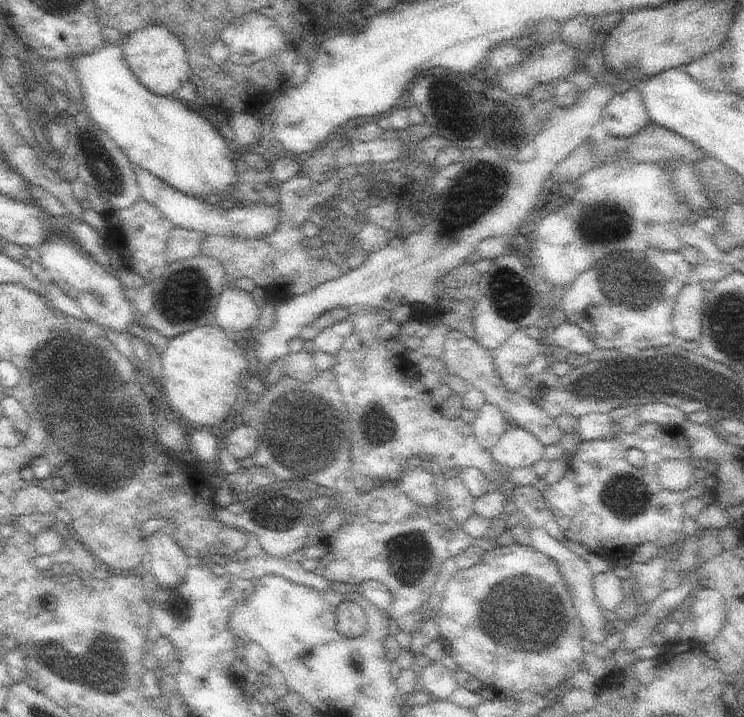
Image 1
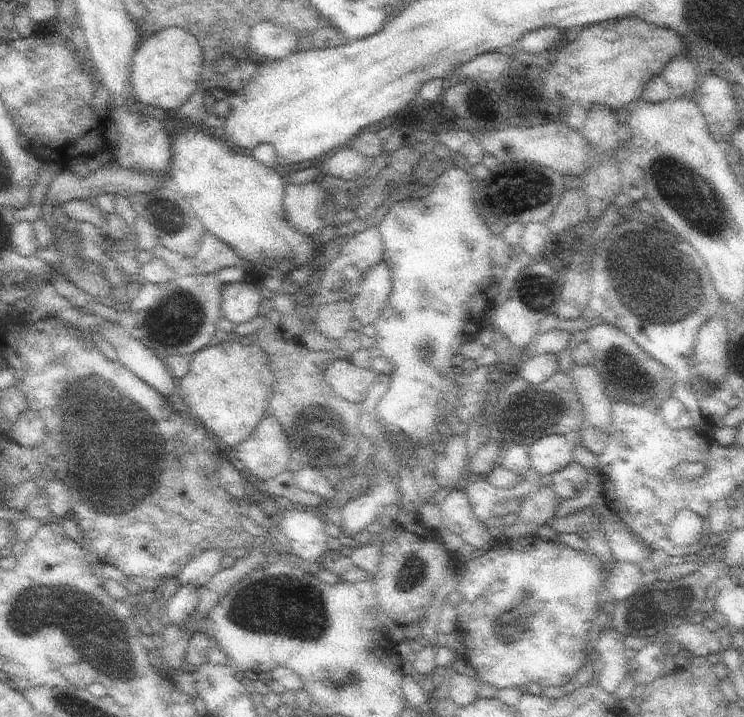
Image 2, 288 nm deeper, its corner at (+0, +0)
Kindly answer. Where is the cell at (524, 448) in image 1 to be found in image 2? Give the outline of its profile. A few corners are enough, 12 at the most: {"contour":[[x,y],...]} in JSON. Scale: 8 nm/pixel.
{"contour":[[555,434],[529,446],[539,476],[575,462],[569,438]]}

